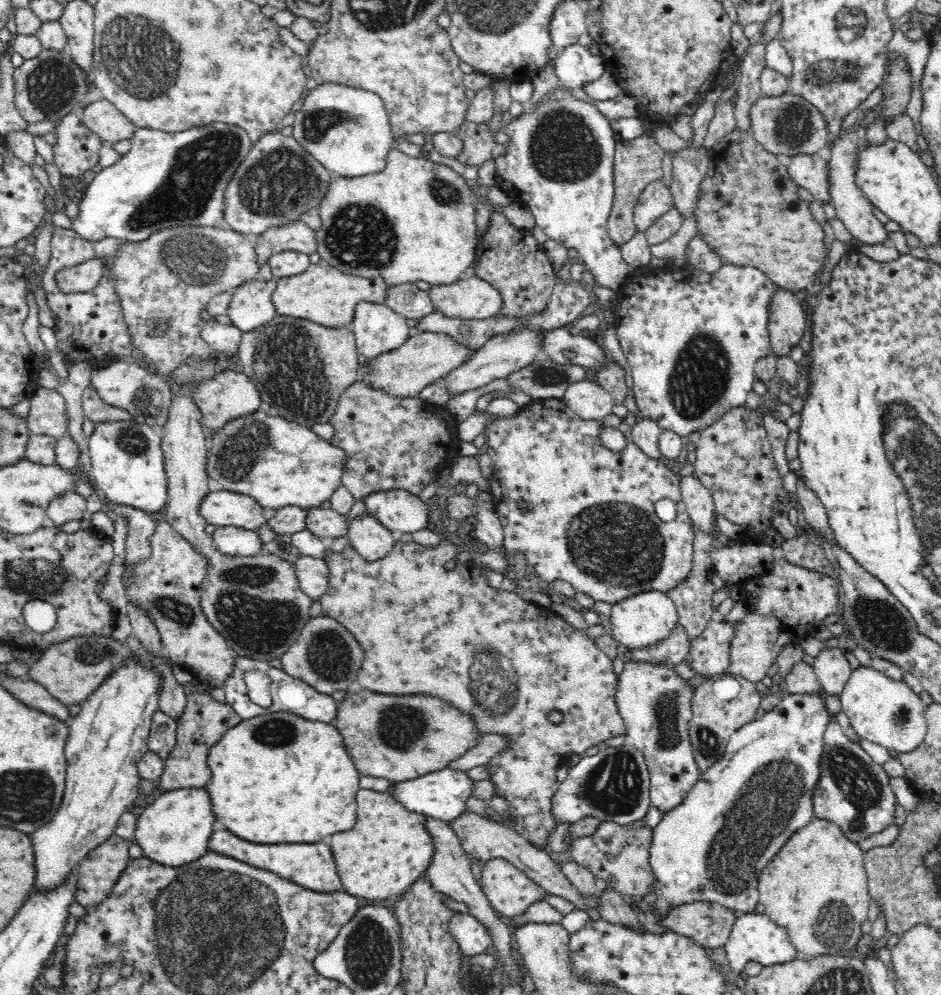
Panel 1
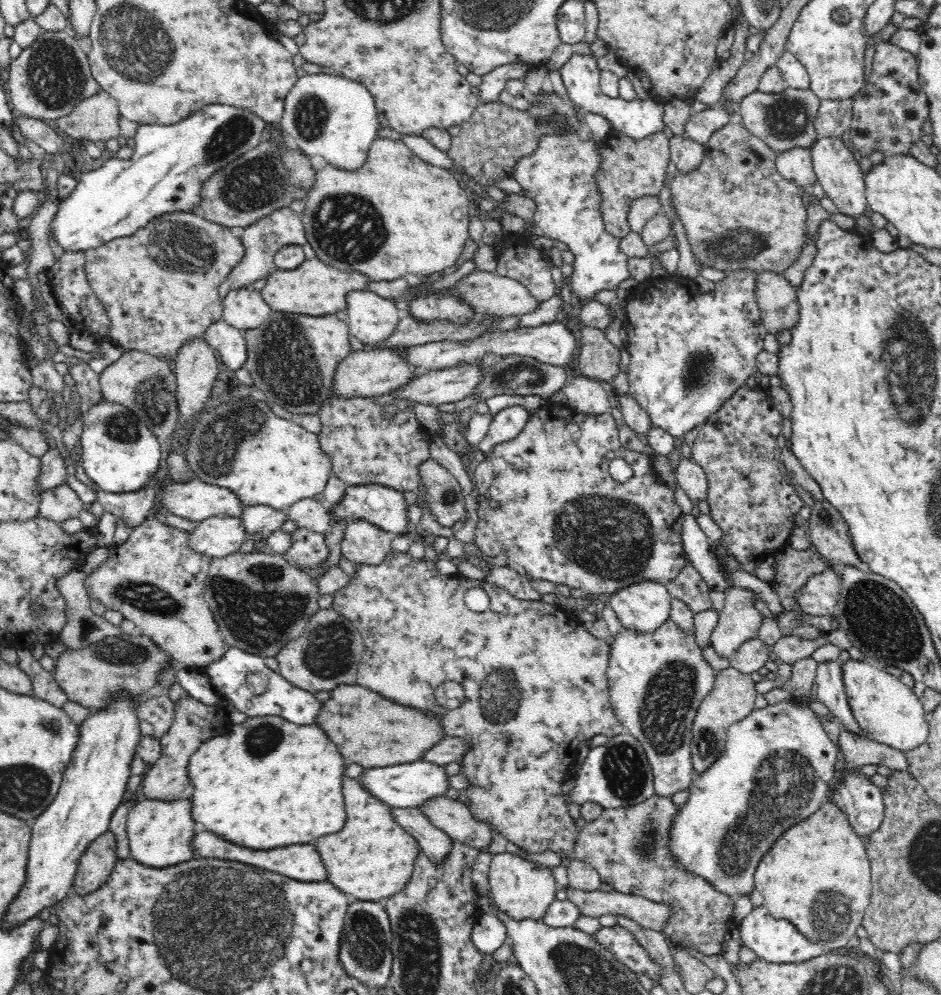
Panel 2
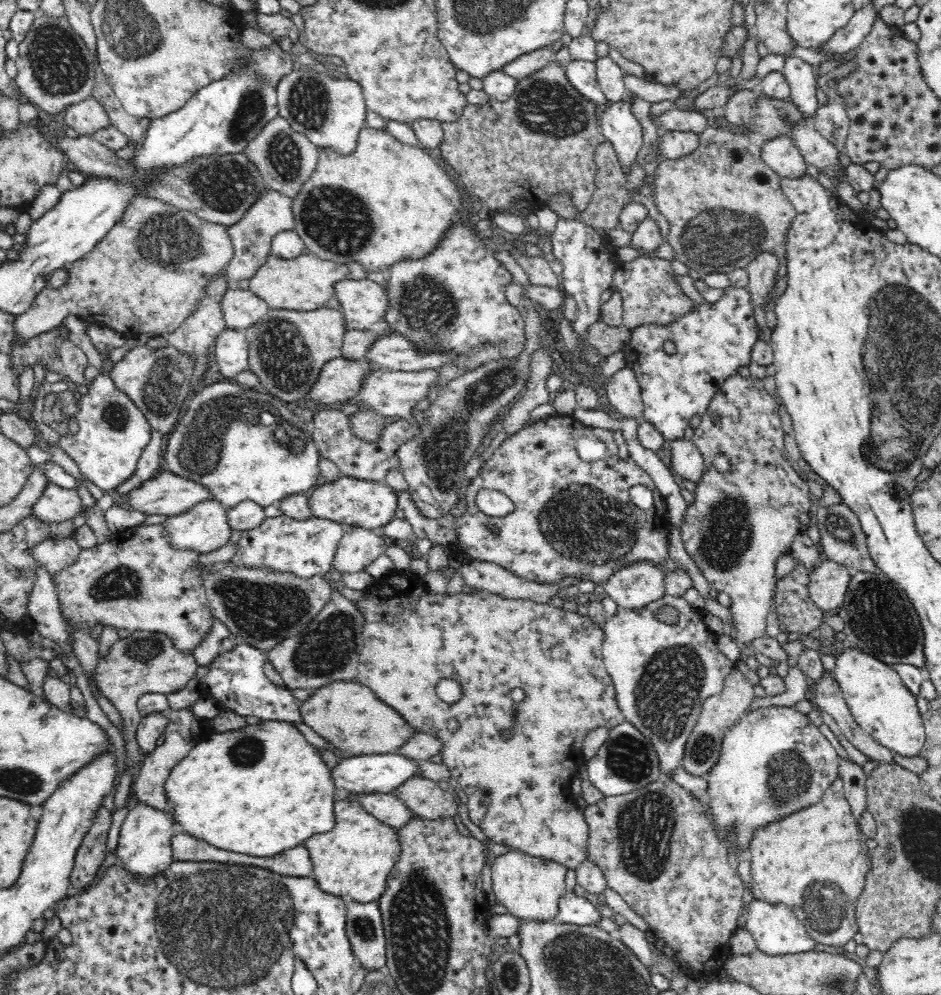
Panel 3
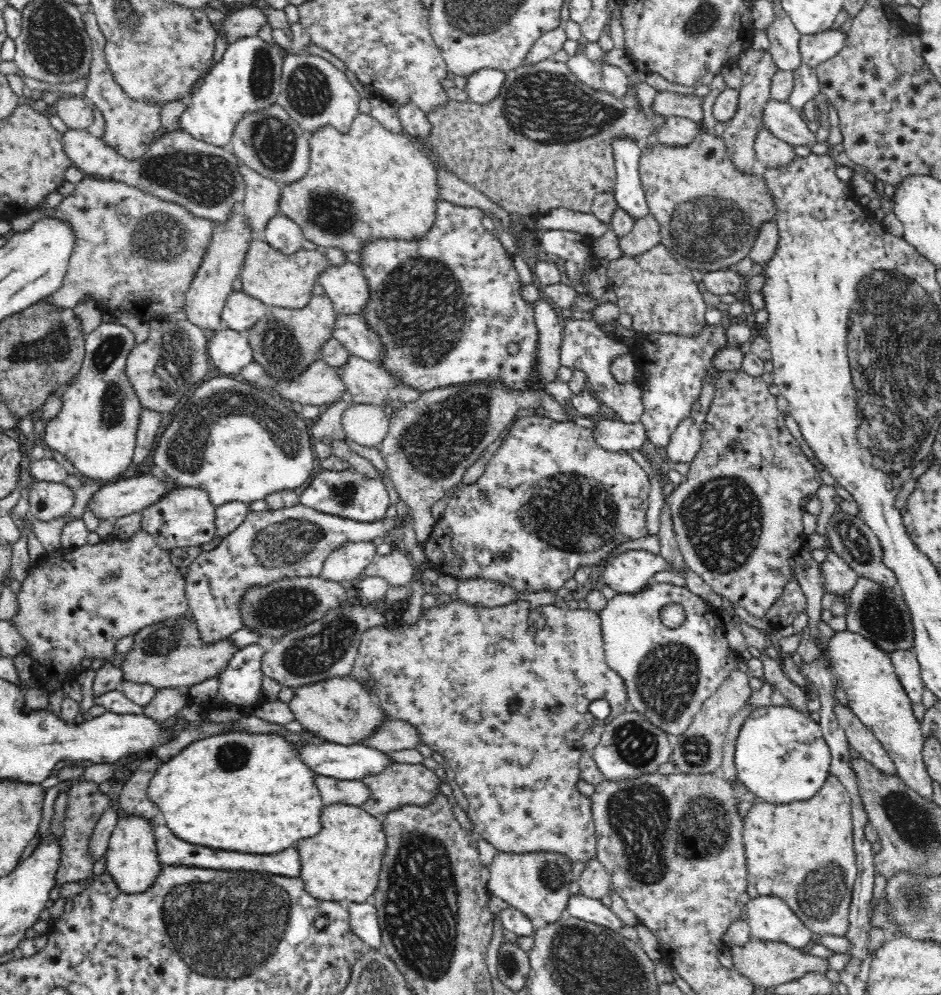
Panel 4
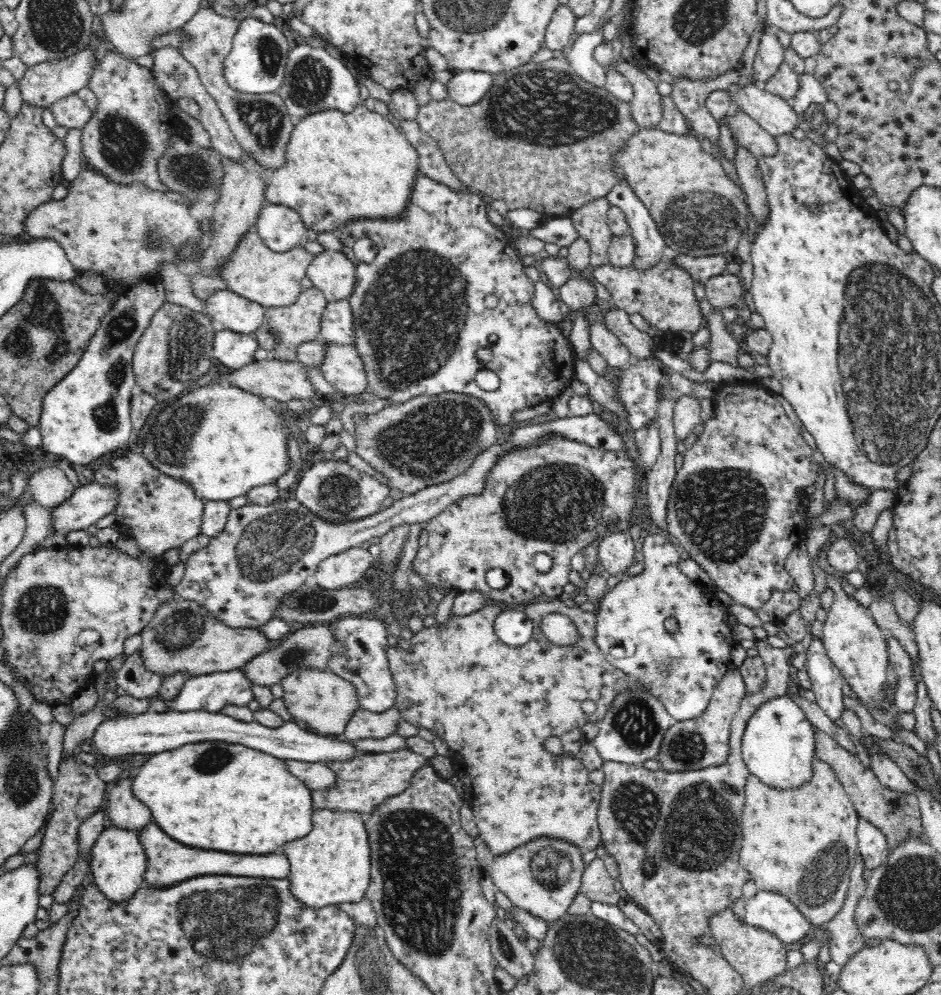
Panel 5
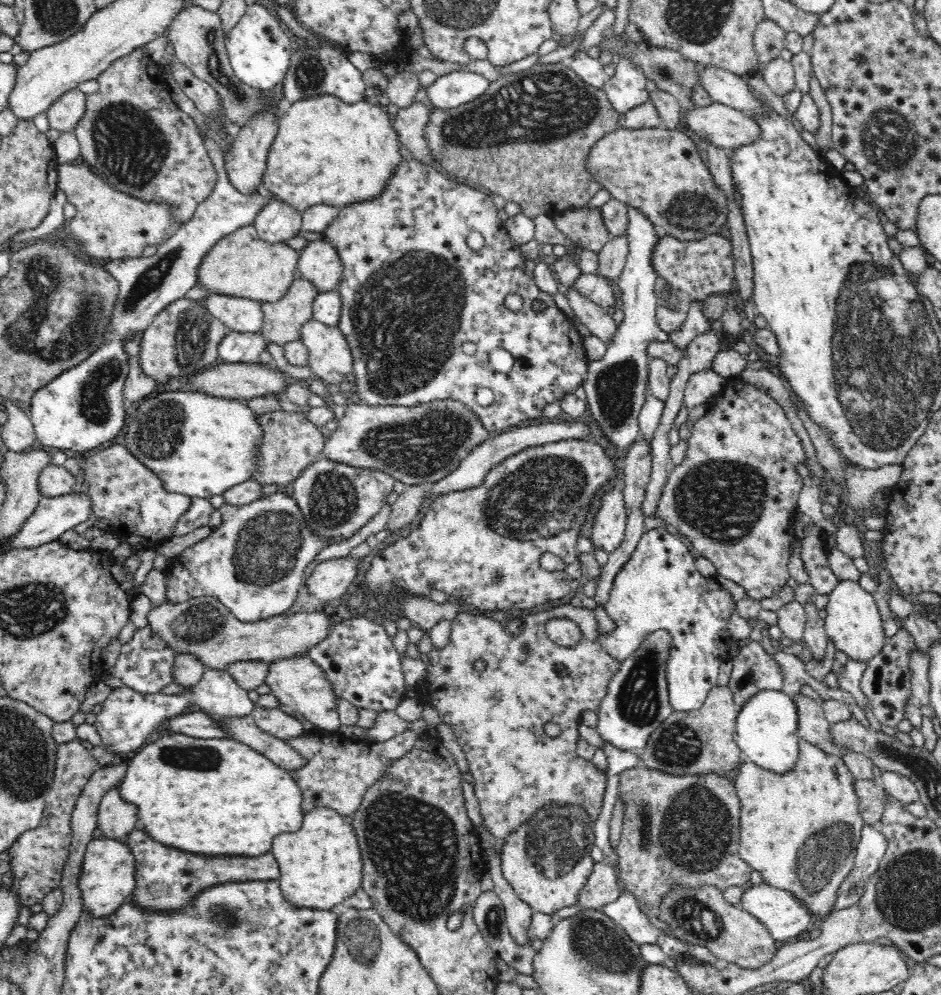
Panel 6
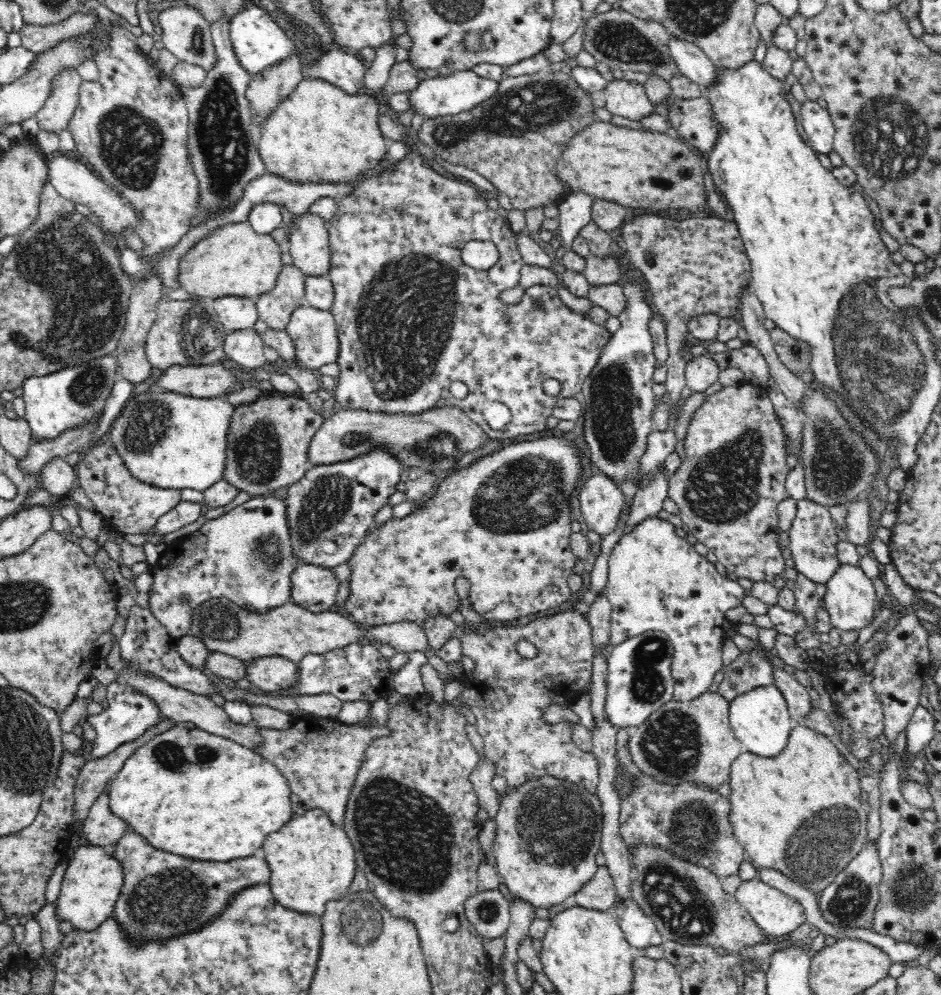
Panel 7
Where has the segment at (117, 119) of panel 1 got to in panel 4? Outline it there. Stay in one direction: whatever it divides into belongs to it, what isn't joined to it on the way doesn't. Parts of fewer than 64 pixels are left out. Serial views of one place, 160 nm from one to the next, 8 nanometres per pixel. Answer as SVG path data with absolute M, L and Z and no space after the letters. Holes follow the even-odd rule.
M82 96L58 100L56 110L71 130L87 130L94 123L93 106Z

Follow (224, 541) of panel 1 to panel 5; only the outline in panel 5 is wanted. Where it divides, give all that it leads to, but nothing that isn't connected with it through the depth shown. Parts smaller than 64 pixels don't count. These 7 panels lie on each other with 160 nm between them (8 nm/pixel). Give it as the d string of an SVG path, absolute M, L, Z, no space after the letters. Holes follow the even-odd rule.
M130 451L121 458L106 460L93 472L92 481L119 486L121 497L113 510L123 518L119 533L134 538L138 547L150 557L159 558L203 532L205 501L195 495L188 483L164 474L142 453Z

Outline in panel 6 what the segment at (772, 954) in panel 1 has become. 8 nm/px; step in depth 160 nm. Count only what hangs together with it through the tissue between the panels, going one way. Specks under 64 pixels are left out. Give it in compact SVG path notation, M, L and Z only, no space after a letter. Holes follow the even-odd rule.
M766 883L747 885L742 893L741 906L744 911L760 920L773 938L778 941L795 938L815 920L810 910L805 907L800 899L796 898L793 892Z

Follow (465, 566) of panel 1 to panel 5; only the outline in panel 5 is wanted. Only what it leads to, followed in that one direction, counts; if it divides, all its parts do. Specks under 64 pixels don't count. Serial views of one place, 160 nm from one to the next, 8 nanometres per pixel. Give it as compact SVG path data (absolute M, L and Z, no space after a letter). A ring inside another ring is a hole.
M548 602L524 604L524 614L533 621L535 625L533 628L532 638L522 644L522 646L510 646L504 644L499 636L495 633L494 624L496 618L502 614L502 608L497 604L490 604L478 612L473 614L466 614L465 616L456 615L451 612L449 618L444 624L436 624L432 627L425 627L420 632L414 632L409 642L408 649L402 649L398 646L391 646L386 644L386 657L388 657L388 667L390 667L390 674L393 677L396 700L394 700L394 707L400 711L400 718L412 724L416 728L424 728L430 730L435 737L439 737L446 742L450 757L457 765L458 778L464 782L465 794L470 808L473 810L474 821L478 827L479 835L485 840L490 847L492 854L500 855L508 853L515 848L525 845L531 840L539 839L540 837L548 837L560 841L569 842L578 847L582 852L586 850L594 850L600 853L601 849L601 834L597 824L598 804L600 804L600 786L594 785L588 779L588 769L581 763L579 759L579 752L581 744L586 742L582 734L582 728L586 723L598 723L608 712L612 706L614 699L622 692L626 692L630 686L629 677L622 670L612 666L603 652L596 644L595 636L597 633L597 614L596 612L584 612L580 608L568 608L562 602ZM548 614L562 614L572 620L577 630L577 641L571 645L558 646L551 640L546 638L542 632L542 618ZM586 700L591 700L596 709L591 714L587 714L582 710L582 703ZM550 736L558 736L562 742L562 754L551 754L544 749L544 742Z

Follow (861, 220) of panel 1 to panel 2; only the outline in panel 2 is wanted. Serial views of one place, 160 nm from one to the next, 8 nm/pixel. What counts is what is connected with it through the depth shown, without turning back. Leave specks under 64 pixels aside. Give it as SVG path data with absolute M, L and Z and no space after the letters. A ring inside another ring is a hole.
M843 136L825 138L822 137L810 149L813 169L817 174L817 180L830 201L834 203L838 213L846 217L858 219L864 217L868 202L865 193L864 172L860 163L850 151L850 143Z

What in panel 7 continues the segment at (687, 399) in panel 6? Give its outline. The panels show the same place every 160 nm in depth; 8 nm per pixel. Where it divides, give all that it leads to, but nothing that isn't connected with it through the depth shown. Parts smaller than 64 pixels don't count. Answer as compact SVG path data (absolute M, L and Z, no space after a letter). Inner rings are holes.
M710 354L694 357L685 368L684 380L692 392L708 393L716 387L721 368Z

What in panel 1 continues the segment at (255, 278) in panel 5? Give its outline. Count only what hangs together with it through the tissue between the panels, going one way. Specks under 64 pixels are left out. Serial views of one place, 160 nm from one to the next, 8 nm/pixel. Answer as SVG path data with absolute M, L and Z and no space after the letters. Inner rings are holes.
M326 262L311 264L303 273L296 276L276 279L277 287L272 295L277 314L285 317L310 320L328 328L350 327L358 303L370 302L384 305L389 286L378 277L367 279L340 272Z

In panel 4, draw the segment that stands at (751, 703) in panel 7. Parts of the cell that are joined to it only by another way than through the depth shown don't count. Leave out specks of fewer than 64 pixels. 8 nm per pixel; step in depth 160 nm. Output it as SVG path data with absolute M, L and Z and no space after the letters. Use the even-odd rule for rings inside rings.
M766 706L754 709L741 726L736 738L734 765L737 780L748 789L750 798L770 804L810 800L824 786L829 775L831 750L820 725L810 714L795 707Z

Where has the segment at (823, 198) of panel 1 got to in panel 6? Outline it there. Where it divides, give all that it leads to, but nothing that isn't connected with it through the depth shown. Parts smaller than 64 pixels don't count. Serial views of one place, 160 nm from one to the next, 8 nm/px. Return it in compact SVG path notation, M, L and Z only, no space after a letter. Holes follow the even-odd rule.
M715 101L706 108L696 107L687 112L686 125L702 139L728 151L750 146L762 136L755 119Z

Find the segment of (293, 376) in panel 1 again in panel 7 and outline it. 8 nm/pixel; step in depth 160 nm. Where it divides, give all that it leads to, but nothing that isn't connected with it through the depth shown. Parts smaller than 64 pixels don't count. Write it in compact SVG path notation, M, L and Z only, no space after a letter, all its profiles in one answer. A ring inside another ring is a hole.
M284 265L276 286L254 300L259 319L268 328L285 330L292 313L300 305L308 304L305 300L305 278L305 274L295 265Z

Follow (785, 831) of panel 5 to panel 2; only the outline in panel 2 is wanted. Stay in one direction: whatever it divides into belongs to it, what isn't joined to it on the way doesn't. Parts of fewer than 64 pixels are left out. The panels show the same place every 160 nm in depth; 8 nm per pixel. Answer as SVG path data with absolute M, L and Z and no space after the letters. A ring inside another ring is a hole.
M841 728L839 750L849 762L847 768L871 763L887 766L893 771L906 771L906 766L908 766L903 751L868 739L864 734L848 728ZM827 799L823 805L804 820L804 822L792 826L788 832L784 832L784 834L780 836L772 845L772 848L762 857L762 860L756 867L754 878L755 889L764 897L763 905L773 917L776 917L776 919L788 920L788 922L792 923L792 925L806 937L806 939L822 944L828 951L833 949L842 950L848 947L848 941L862 928L864 913L871 901L871 866L869 865L867 848L864 840L852 829L852 826L848 823L848 819L846 819L846 815L836 807L836 803L832 803L832 801L828 801Z

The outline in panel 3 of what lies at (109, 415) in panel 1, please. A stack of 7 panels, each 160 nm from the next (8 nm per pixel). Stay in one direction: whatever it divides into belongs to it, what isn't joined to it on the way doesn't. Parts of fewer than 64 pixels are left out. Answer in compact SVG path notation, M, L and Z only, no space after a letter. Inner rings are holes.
M62 327L43 332L22 346L18 346L14 340L13 367L20 373L24 364L40 362L44 364L45 370L70 378L82 390L85 389L84 370L89 365L88 356L68 339L62 339L66 331L66 327Z

